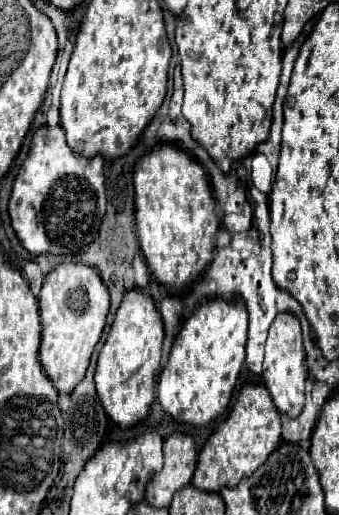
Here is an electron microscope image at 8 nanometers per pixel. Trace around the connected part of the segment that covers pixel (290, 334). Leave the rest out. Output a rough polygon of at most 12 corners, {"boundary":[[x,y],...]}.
{"boundary":[[279,315],[269,329],[263,383],[299,417],[307,371],[301,325]]}

